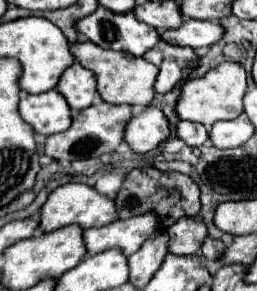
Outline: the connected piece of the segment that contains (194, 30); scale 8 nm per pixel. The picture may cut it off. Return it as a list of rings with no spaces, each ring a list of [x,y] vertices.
[[[185,19],[177,29],[163,31],[161,39],[167,43],[183,45],[183,47],[209,47],[217,43],[223,35],[223,27],[217,21],[197,21]]]

